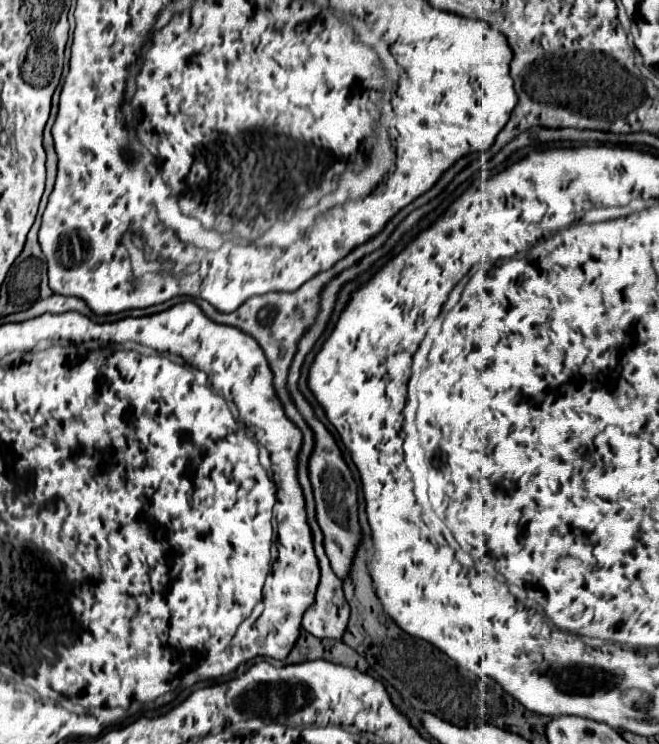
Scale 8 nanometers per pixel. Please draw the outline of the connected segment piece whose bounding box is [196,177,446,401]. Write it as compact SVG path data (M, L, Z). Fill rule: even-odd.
M442 177L430 191L426 191L424 195L416 197L410 205L406 205L404 209L400 209L400 211L386 223L386 227L382 229L382 233L378 233L376 237L368 239L364 245L358 245L356 249L352 249L352 251L350 251L344 259L340 259L332 269L316 273L312 279L308 279L308 281L306 281L300 289L296 289L296 291L290 291L290 293L266 293L266 295L252 297L252 299L248 299L242 307L238 307L238 311L234 311L234 313L230 313L230 315L216 311L216 309L210 307L210 303L206 303L204 299L196 299L196 305L198 305L198 307L206 313L206 317L210 317L212 321L238 327L238 329L242 329L244 333L252 335L252 337L260 343L260 347L264 349L264 355L266 355L266 359L268 359L268 363L270 363L270 369L272 369L272 373L274 373L274 389L276 389L276 395L282 395L282 397L286 397L286 401L288 401L290 397L286 395L286 389L284 389L284 385L286 385L286 371L288 371L290 361L292 361L292 357L294 357L294 353L296 353L298 335L302 335L302 331L306 331L306 329L314 323L314 317L316 317L316 311L318 311L318 291L324 287L326 281L330 281L330 279L332 279L334 275L338 275L342 269L354 265L358 259L362 259L364 255L368 255L368 253L372 253L374 249L378 249L378 247L388 239L388 235L394 231L394 227L396 227L412 209L424 205L424 203L426 203L430 197L434 197L444 185L446 185L446 181L444 181L444 177Z

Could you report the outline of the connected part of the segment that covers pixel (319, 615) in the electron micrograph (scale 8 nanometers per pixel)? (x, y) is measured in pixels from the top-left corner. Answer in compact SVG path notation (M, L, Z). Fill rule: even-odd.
M308 509L308 525L312 529L312 537L314 537L314 553L316 553L316 559L318 559L318 565L320 565L320 583L318 583L318 589L316 589L316 599L314 603L304 611L302 615L302 627L312 633L314 637L318 639L324 639L324 637L332 637L332 639L340 639L342 633L346 631L346 623L348 623L348 615L350 615L350 607L344 599L344 593L342 593L342 581L334 575L334 571L330 569L330 563L326 559L326 553L324 553L324 547L322 547L322 533L320 533L320 527L314 519L314 511Z

